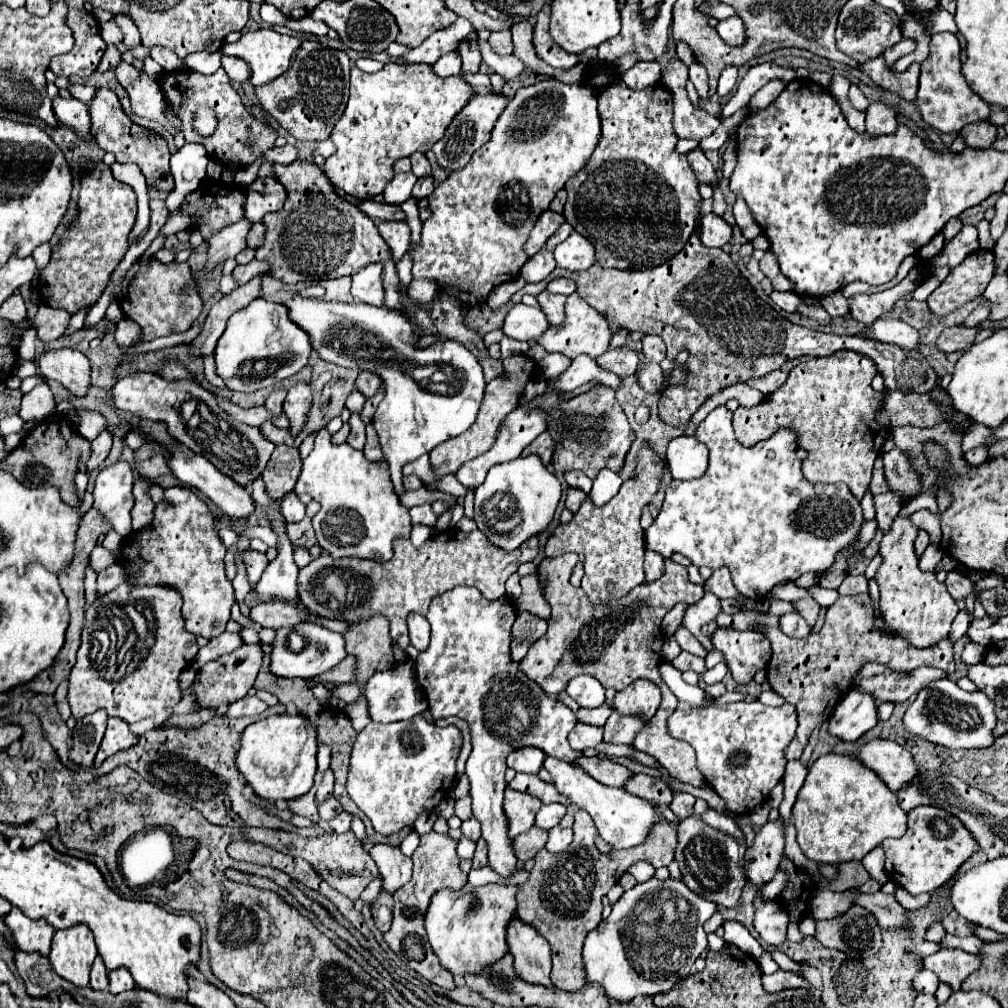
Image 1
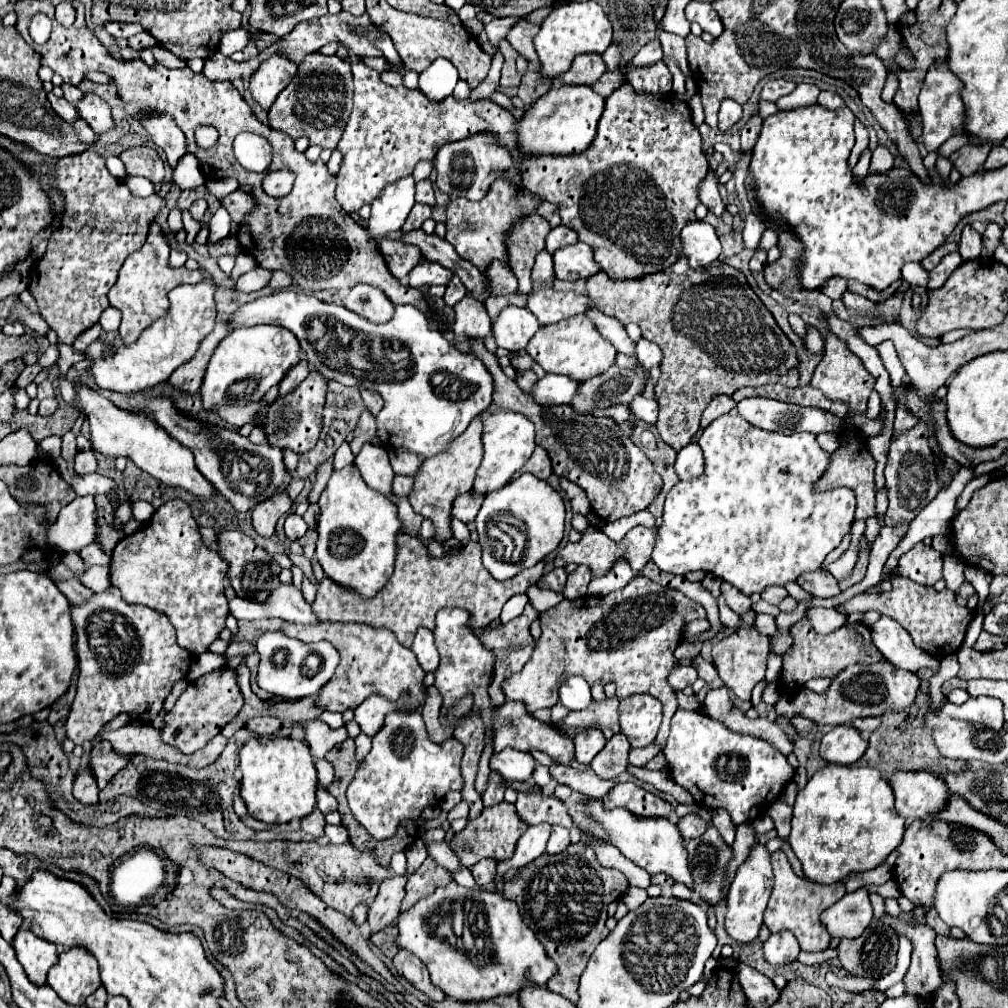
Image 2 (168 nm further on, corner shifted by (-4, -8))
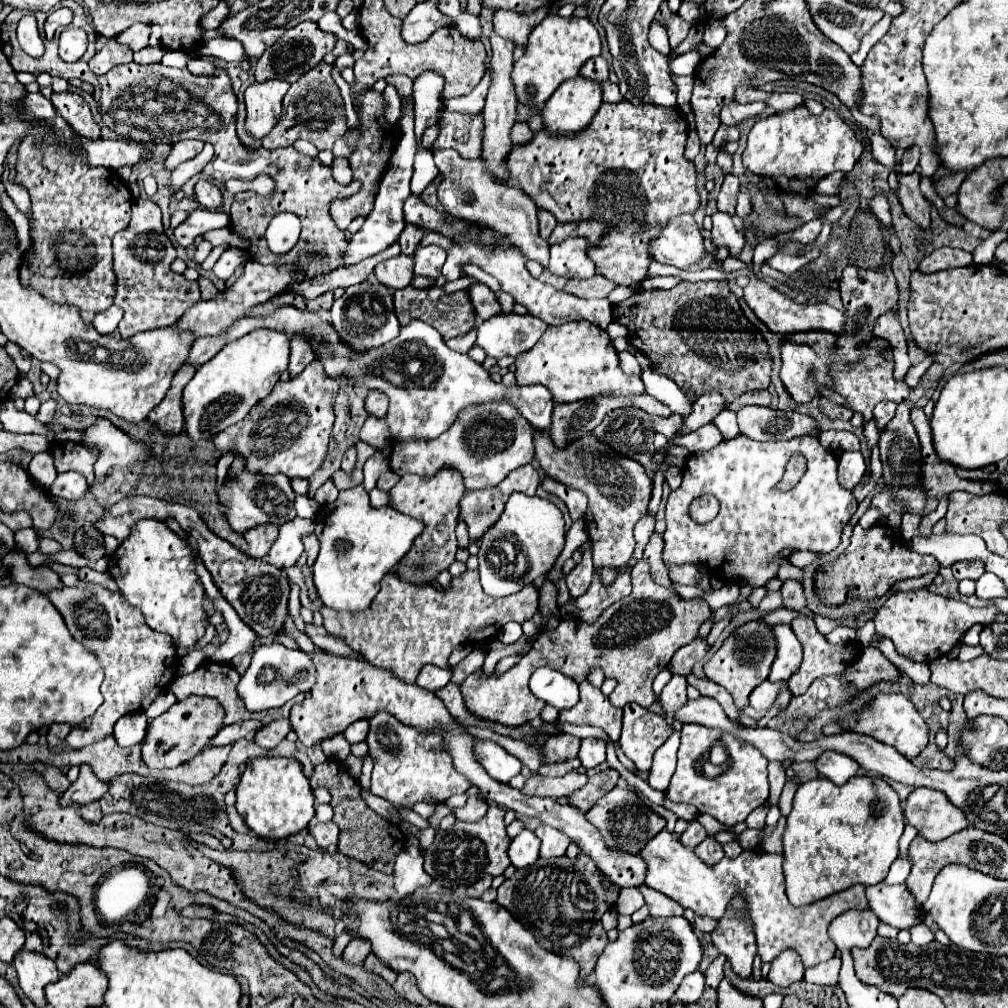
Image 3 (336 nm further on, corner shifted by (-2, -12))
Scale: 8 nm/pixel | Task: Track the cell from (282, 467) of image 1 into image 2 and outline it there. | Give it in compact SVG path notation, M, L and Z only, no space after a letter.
M277 491L273 499L265 499L253 509L253 527L259 535L269 537L275 533L279 517L283 517L291 509L291 497L285 491Z

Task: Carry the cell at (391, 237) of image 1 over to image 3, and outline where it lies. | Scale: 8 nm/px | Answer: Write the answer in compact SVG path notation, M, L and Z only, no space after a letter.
M397 255L375 267L375 277L389 289L403 289L413 279L413 259Z

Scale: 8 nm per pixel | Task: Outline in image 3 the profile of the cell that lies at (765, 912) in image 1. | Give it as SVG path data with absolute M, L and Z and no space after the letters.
M783 951L779 955L779 959L775 959L775 963L771 963L771 971L767 975L767 979L771 983L775 983L777 987L789 987L795 981L801 981L805 973L805 967L799 959L799 955L795 955L795 951Z

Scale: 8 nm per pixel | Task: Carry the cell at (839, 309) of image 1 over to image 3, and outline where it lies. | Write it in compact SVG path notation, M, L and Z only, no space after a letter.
M885 313L875 323L875 337L887 339L893 347L893 361L895 361L895 379L903 381L907 369L911 367L911 361L907 357L907 339L903 335L900 320L895 313Z

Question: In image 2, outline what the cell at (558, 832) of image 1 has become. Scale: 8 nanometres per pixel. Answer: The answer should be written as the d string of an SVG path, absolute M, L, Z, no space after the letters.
M555 825L551 831L551 837L549 837L549 843L547 843L547 853L557 855L557 853L565 851L567 847L569 847L569 831L565 827Z

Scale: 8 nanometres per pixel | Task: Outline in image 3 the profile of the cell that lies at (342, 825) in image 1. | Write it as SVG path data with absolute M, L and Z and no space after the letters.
M333 821L327 823L315 823L315 827L311 829L313 839L317 841L317 845L321 849L329 849L337 843L337 835L339 835L339 827Z

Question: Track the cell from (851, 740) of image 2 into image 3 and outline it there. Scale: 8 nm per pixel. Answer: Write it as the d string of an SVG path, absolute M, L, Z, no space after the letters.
M827 751L823 753L817 761L815 761L815 767L819 771L821 777L829 779L829 781L835 781L837 785L843 785L847 779L855 777L859 765L847 757L847 755L839 755L835 751Z

